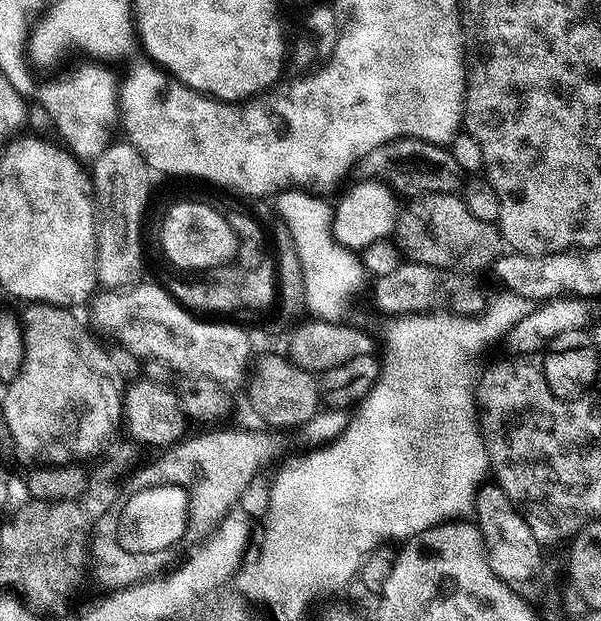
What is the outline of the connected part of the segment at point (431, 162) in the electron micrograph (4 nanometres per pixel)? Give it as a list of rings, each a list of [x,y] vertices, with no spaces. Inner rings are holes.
[[[403,136],[370,150],[360,159],[359,171],[361,177],[384,181],[400,198],[419,198],[432,192],[456,194],[462,188],[462,170],[451,151],[443,144],[431,144],[413,136]]]

